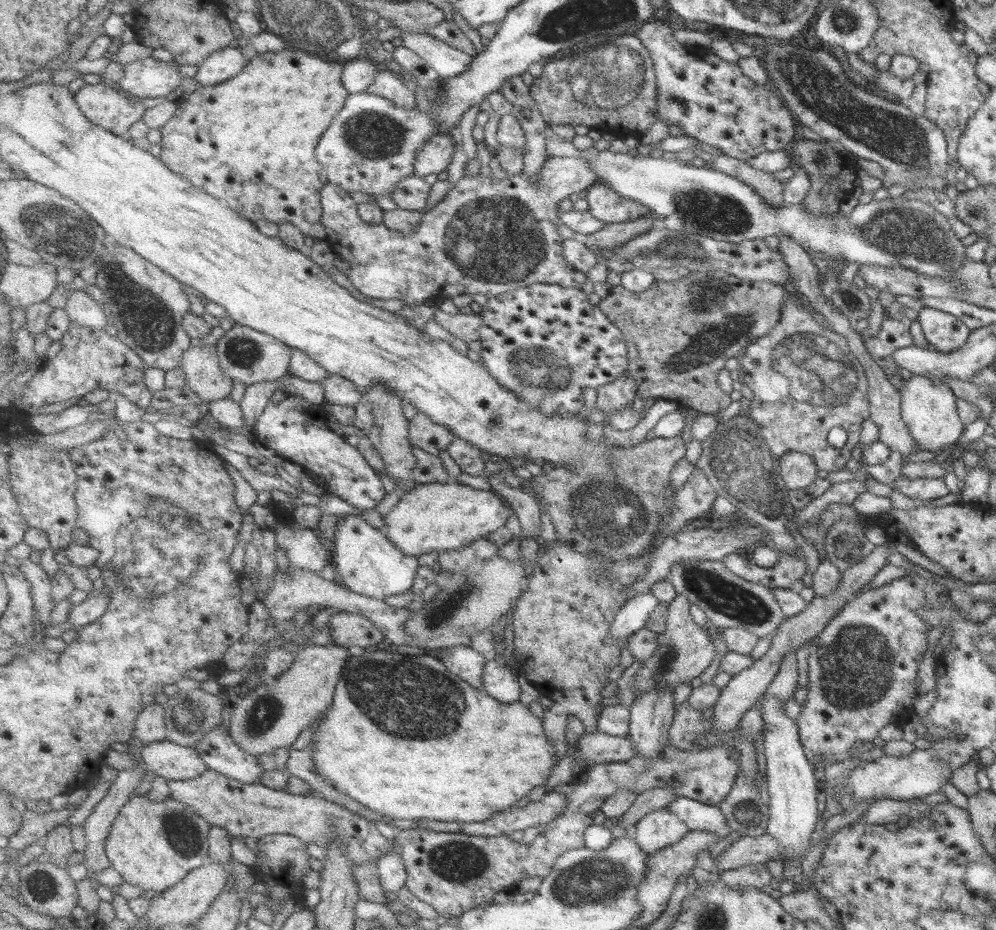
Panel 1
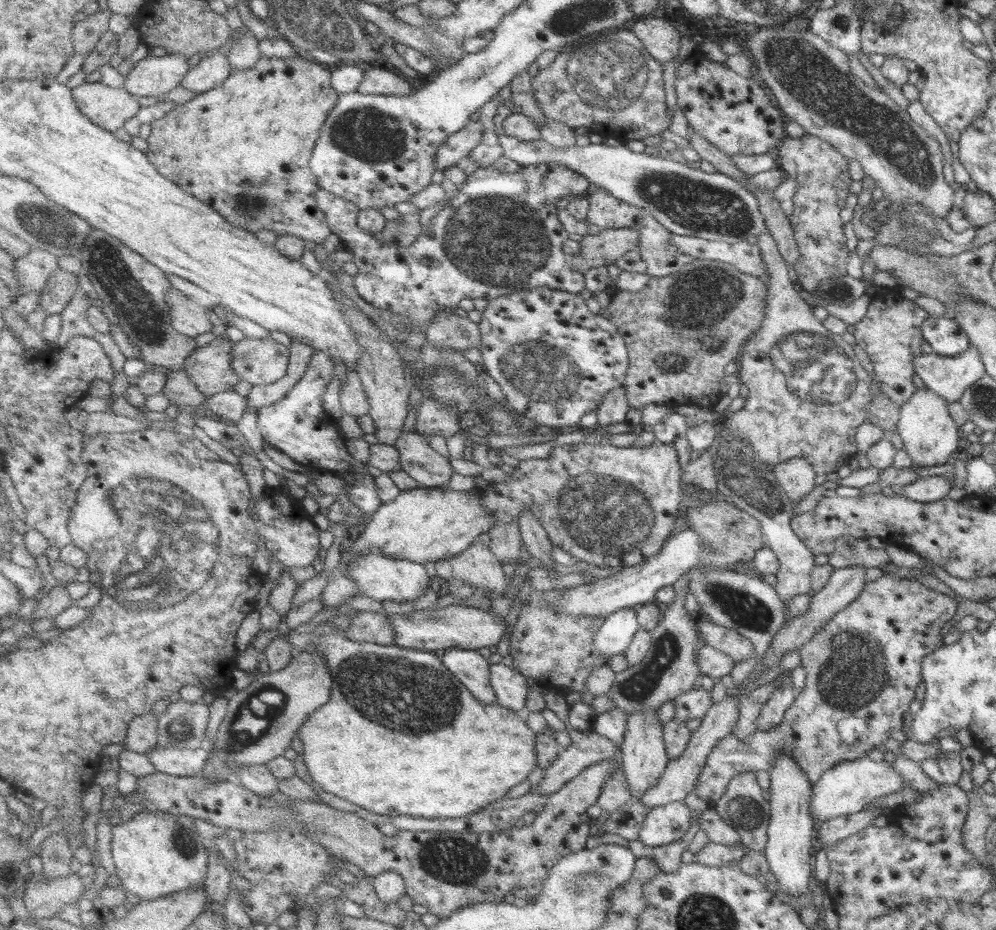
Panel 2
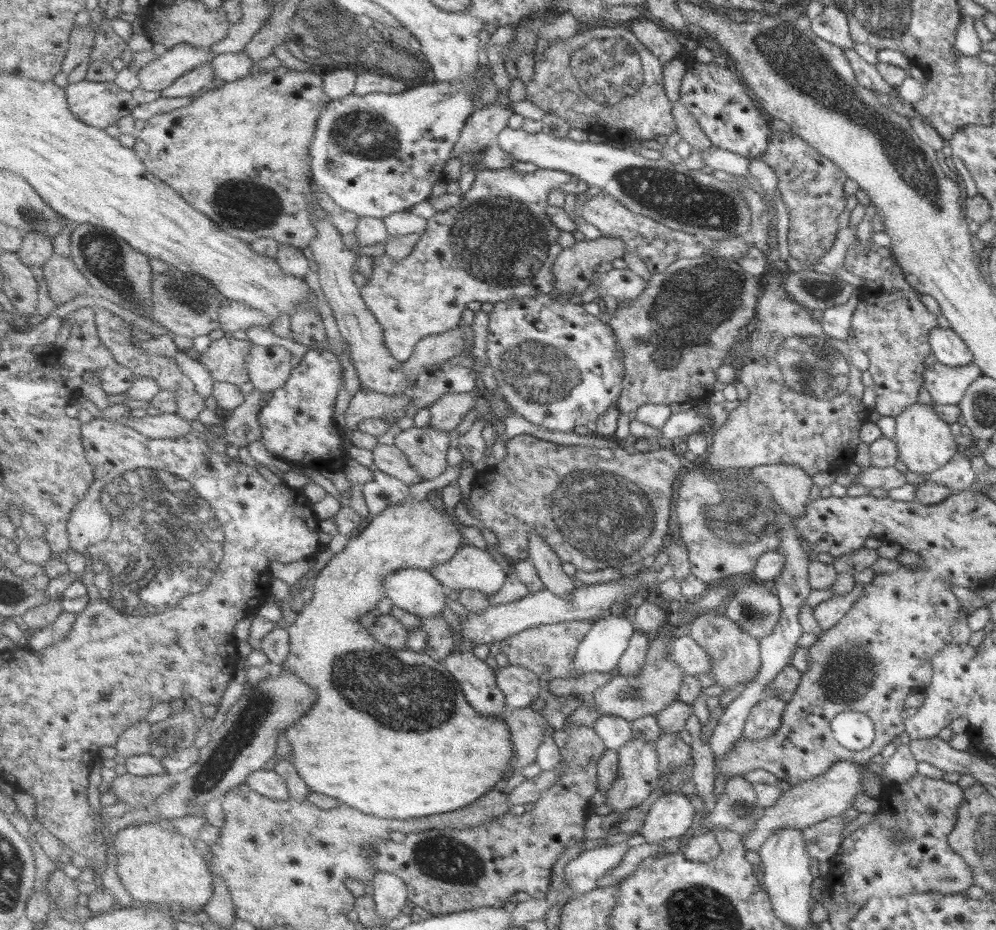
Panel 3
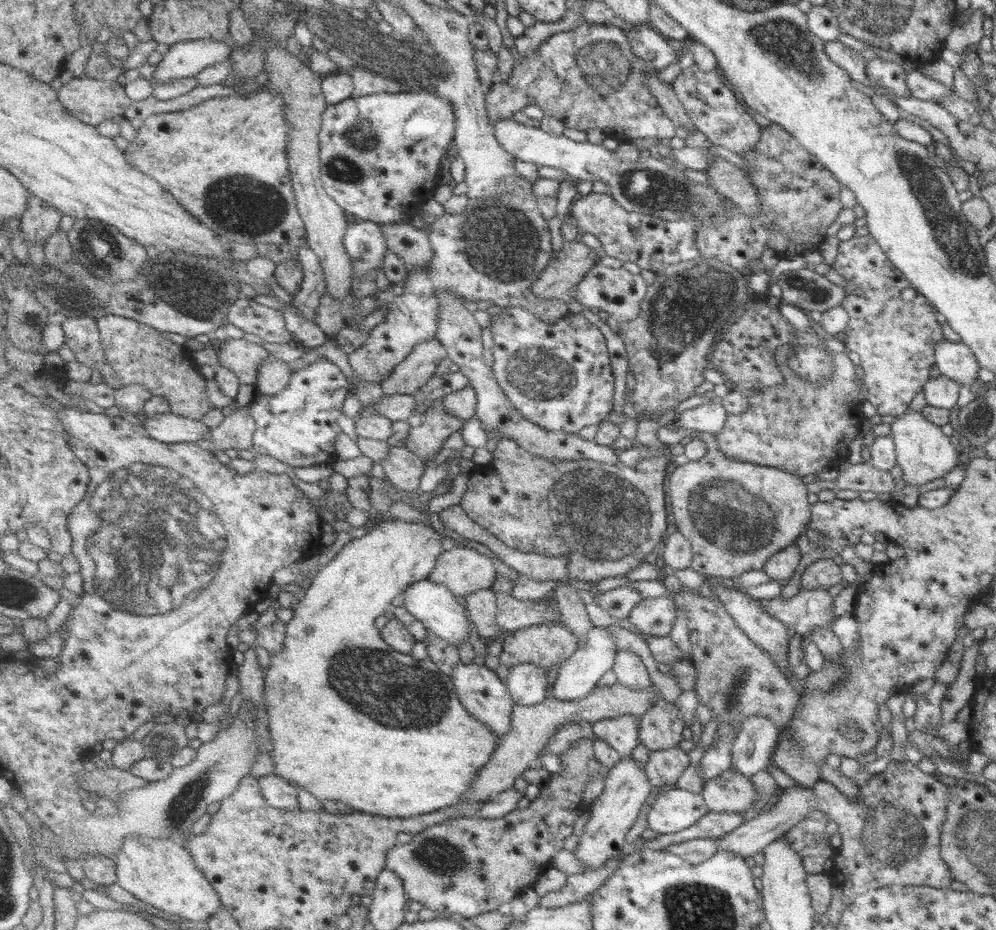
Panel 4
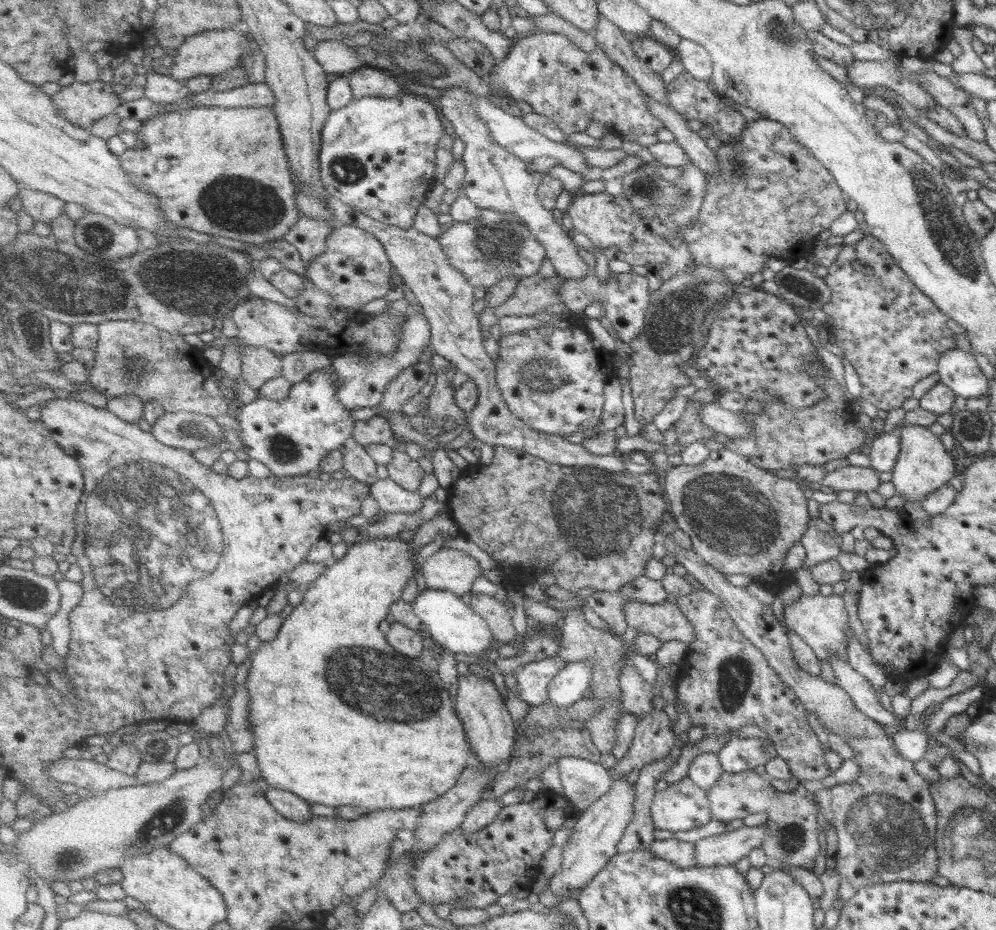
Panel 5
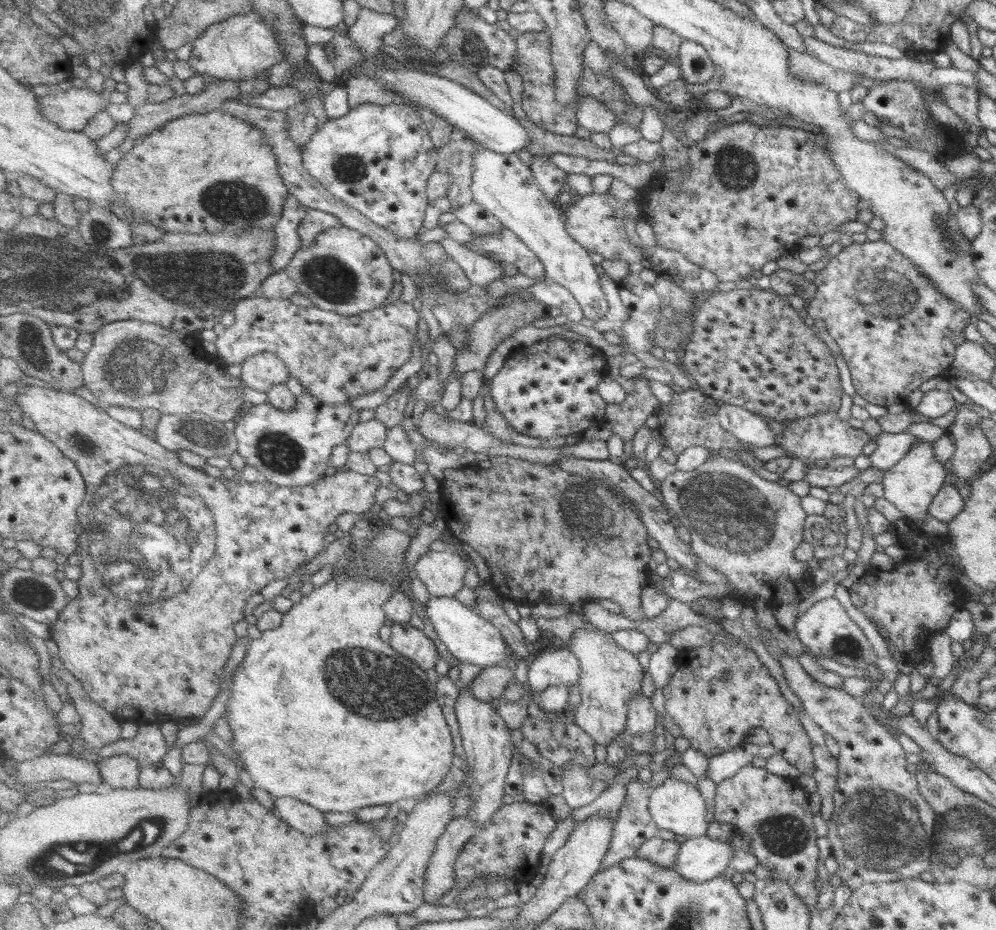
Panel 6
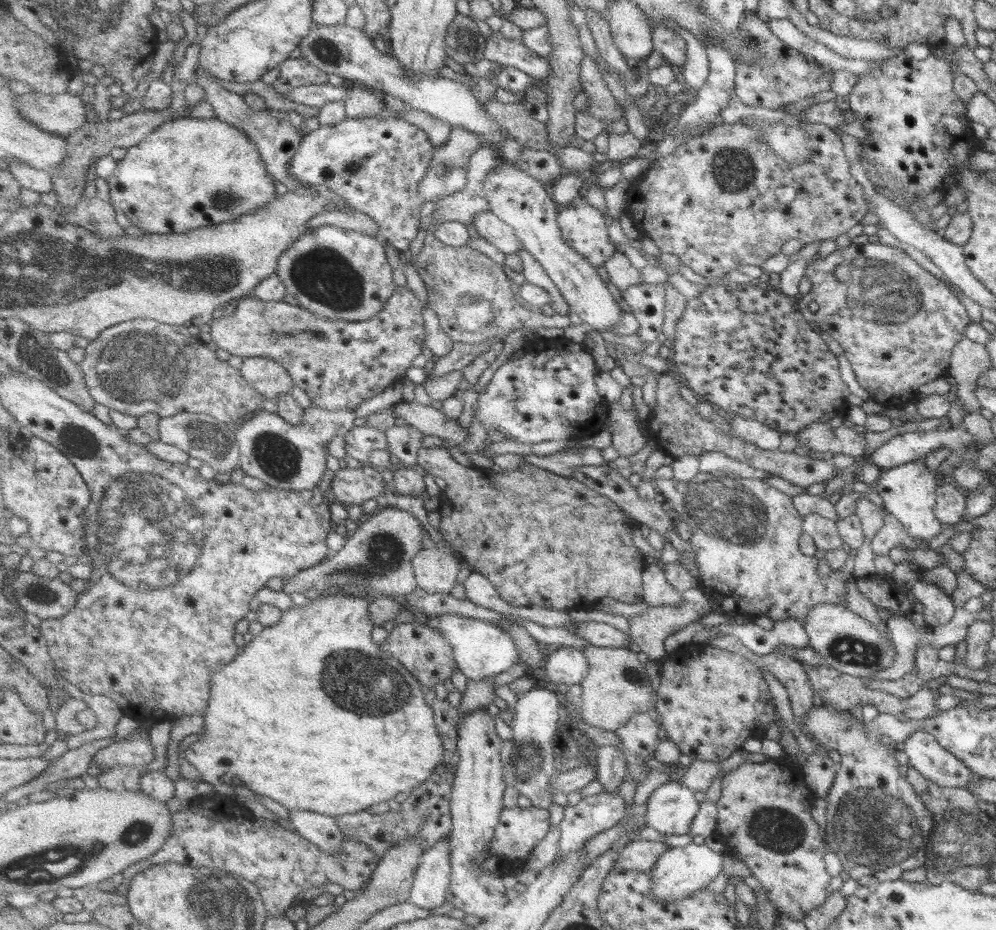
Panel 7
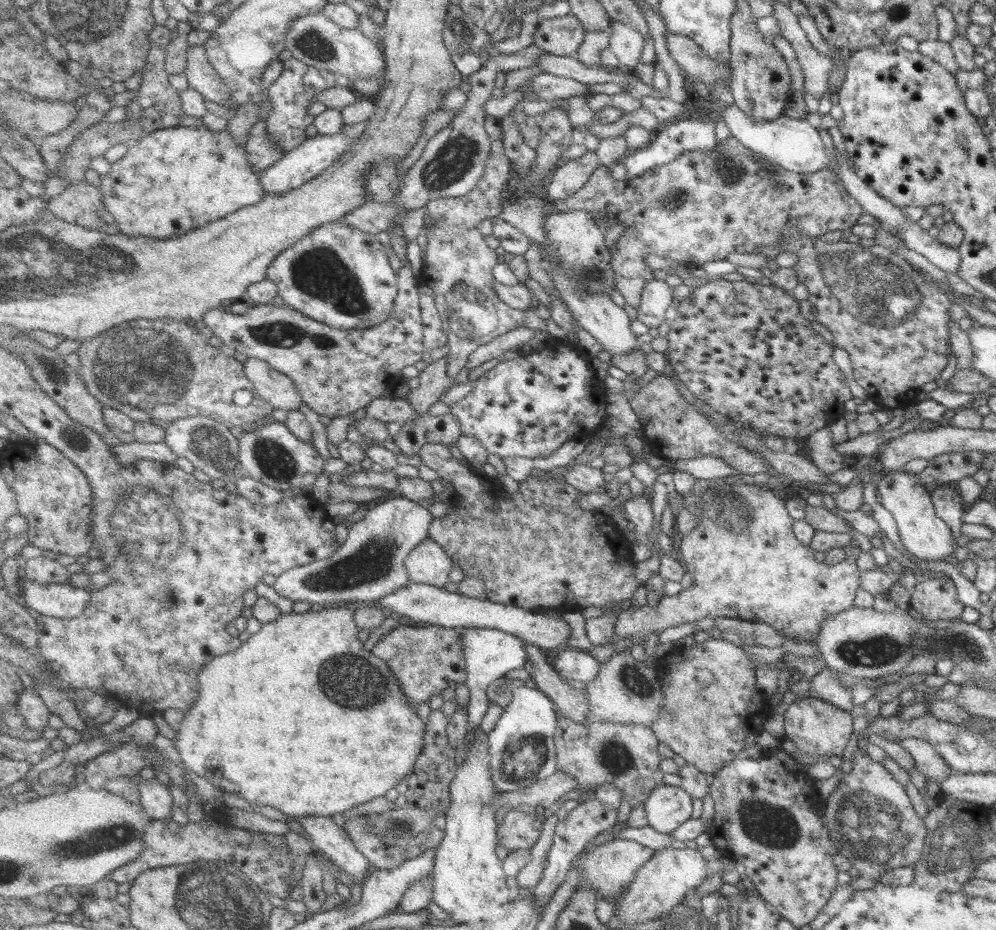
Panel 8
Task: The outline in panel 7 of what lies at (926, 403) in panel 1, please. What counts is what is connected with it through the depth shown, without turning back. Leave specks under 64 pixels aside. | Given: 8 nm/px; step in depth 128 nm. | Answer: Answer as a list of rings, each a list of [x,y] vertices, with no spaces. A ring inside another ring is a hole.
[[[918,460],[881,470],[874,482],[873,497],[919,542],[919,548],[928,548],[927,540],[940,534],[942,530],[942,522],[934,514],[937,503],[936,487],[936,474],[923,460]]]

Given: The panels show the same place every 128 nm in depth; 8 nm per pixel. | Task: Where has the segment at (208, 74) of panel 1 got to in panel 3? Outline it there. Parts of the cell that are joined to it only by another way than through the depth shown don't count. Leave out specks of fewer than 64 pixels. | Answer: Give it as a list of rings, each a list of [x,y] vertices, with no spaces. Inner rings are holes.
[[[214,63],[197,66],[196,69],[181,76],[170,88],[163,91],[164,96],[172,98],[186,98],[196,92],[208,88],[218,77],[213,69]]]

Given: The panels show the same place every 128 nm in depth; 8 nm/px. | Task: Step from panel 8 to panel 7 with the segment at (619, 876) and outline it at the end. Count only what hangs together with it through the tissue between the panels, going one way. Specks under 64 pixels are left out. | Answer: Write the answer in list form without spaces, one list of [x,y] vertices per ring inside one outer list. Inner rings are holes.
[[[646,839],[630,841],[628,844],[619,847],[621,855],[612,872],[620,870],[620,872],[628,874],[632,870],[640,870],[640,872],[652,874],[661,854],[664,854],[670,848],[670,845],[660,841]]]

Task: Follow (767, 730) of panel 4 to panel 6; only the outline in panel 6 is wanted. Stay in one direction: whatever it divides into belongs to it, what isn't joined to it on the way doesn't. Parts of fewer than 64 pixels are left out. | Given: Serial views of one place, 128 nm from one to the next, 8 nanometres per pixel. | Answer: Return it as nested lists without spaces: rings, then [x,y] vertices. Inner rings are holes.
[[[746,744],[734,749],[725,750],[711,757],[707,757],[709,767],[707,775],[714,785],[720,784],[724,779],[732,778],[745,766],[765,762],[767,758],[777,754],[774,745],[758,746],[758,744]]]

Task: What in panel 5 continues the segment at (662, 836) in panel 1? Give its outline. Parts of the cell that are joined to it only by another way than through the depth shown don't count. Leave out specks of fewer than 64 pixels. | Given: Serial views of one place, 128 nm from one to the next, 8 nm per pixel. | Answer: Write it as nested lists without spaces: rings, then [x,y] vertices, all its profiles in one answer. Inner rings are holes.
[[[689,775],[682,781],[670,784],[664,791],[658,791],[653,801],[653,817],[658,829],[670,830],[674,833],[694,830],[710,822],[711,802],[708,802],[702,787]]]

